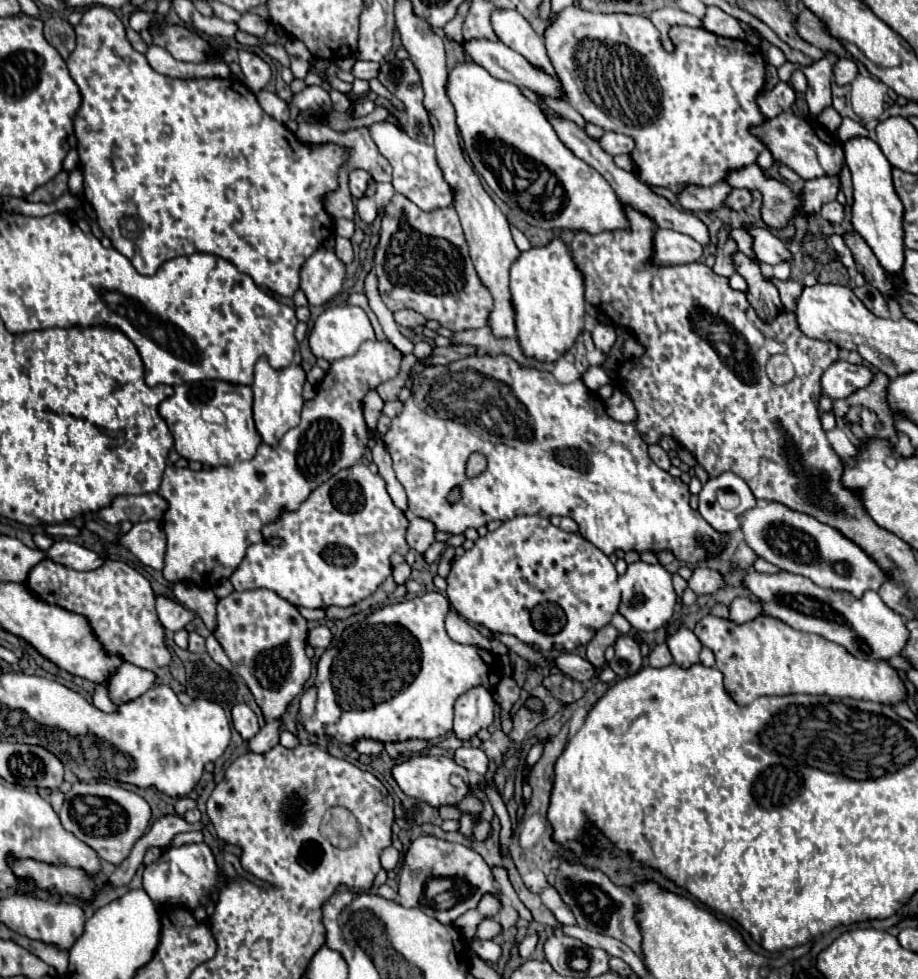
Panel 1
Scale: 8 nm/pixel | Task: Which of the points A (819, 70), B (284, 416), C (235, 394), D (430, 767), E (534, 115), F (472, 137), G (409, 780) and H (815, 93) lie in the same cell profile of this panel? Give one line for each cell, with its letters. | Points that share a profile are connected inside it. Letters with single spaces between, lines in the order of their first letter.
A H
B
C
D G
E F

